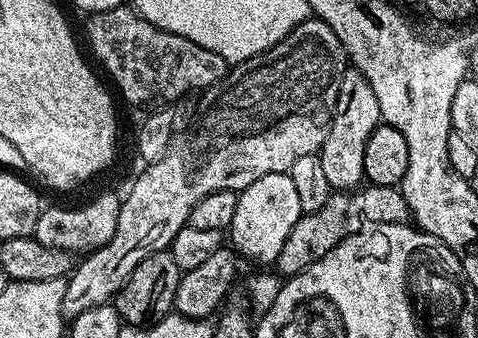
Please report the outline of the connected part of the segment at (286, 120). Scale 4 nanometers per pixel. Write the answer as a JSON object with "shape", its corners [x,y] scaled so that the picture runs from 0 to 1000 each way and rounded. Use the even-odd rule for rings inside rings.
{"shape":[[[651,53],[628,65],[628,77],[611,86],[605,107],[588,118],[577,136],[563,142],[561,151],[550,154],[546,166],[531,166],[525,178],[513,178],[510,183],[487,192],[460,246],[446,249],[444,257],[429,263],[425,284],[431,287],[423,296],[423,334],[408,349],[406,370],[391,391],[374,388],[366,399],[364,417],[358,420],[347,462],[328,473],[324,485],[303,488],[295,500],[299,509],[282,527],[280,547],[272,556],[272,571],[266,580],[257,577],[253,583],[255,607],[251,609],[251,645],[243,657],[243,692],[234,692],[234,704],[224,722],[209,728],[197,746],[174,754],[161,772],[155,802],[146,808],[138,828],[134,905],[130,908],[132,938],[149,953],[180,917],[192,917],[195,908],[209,908],[213,902],[228,902],[259,846],[259,834],[268,834],[268,811],[276,811],[276,799],[285,799],[285,787],[293,787],[293,775],[301,775],[301,763],[310,763],[328,746],[345,746],[354,737],[356,719],[364,713],[374,680],[395,666],[402,609],[410,609],[410,598],[418,598],[418,586],[427,586],[435,574],[452,574],[452,562],[477,562],[479,568],[500,571],[508,556],[525,550],[527,538],[554,518],[577,515],[579,509],[605,509],[611,479],[619,479],[619,467],[659,459],[672,441],[678,408],[690,382],[690,355],[699,346],[699,317],[703,314],[703,278],[711,278],[711,243],[720,231],[726,198],[728,169],[724,151],[711,124],[711,112],[703,112],[703,101],[695,101],[695,77],[686,77],[678,62],[663,53]]]}

